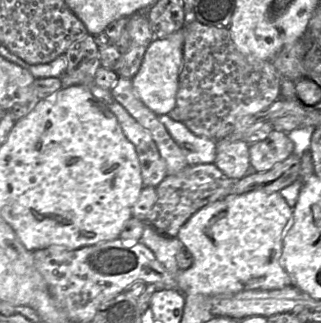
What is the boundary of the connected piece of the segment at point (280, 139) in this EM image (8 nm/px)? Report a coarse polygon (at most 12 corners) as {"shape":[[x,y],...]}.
{"shape":[[273,129],[249,145],[254,172],[265,172],[294,151],[288,133]]}

